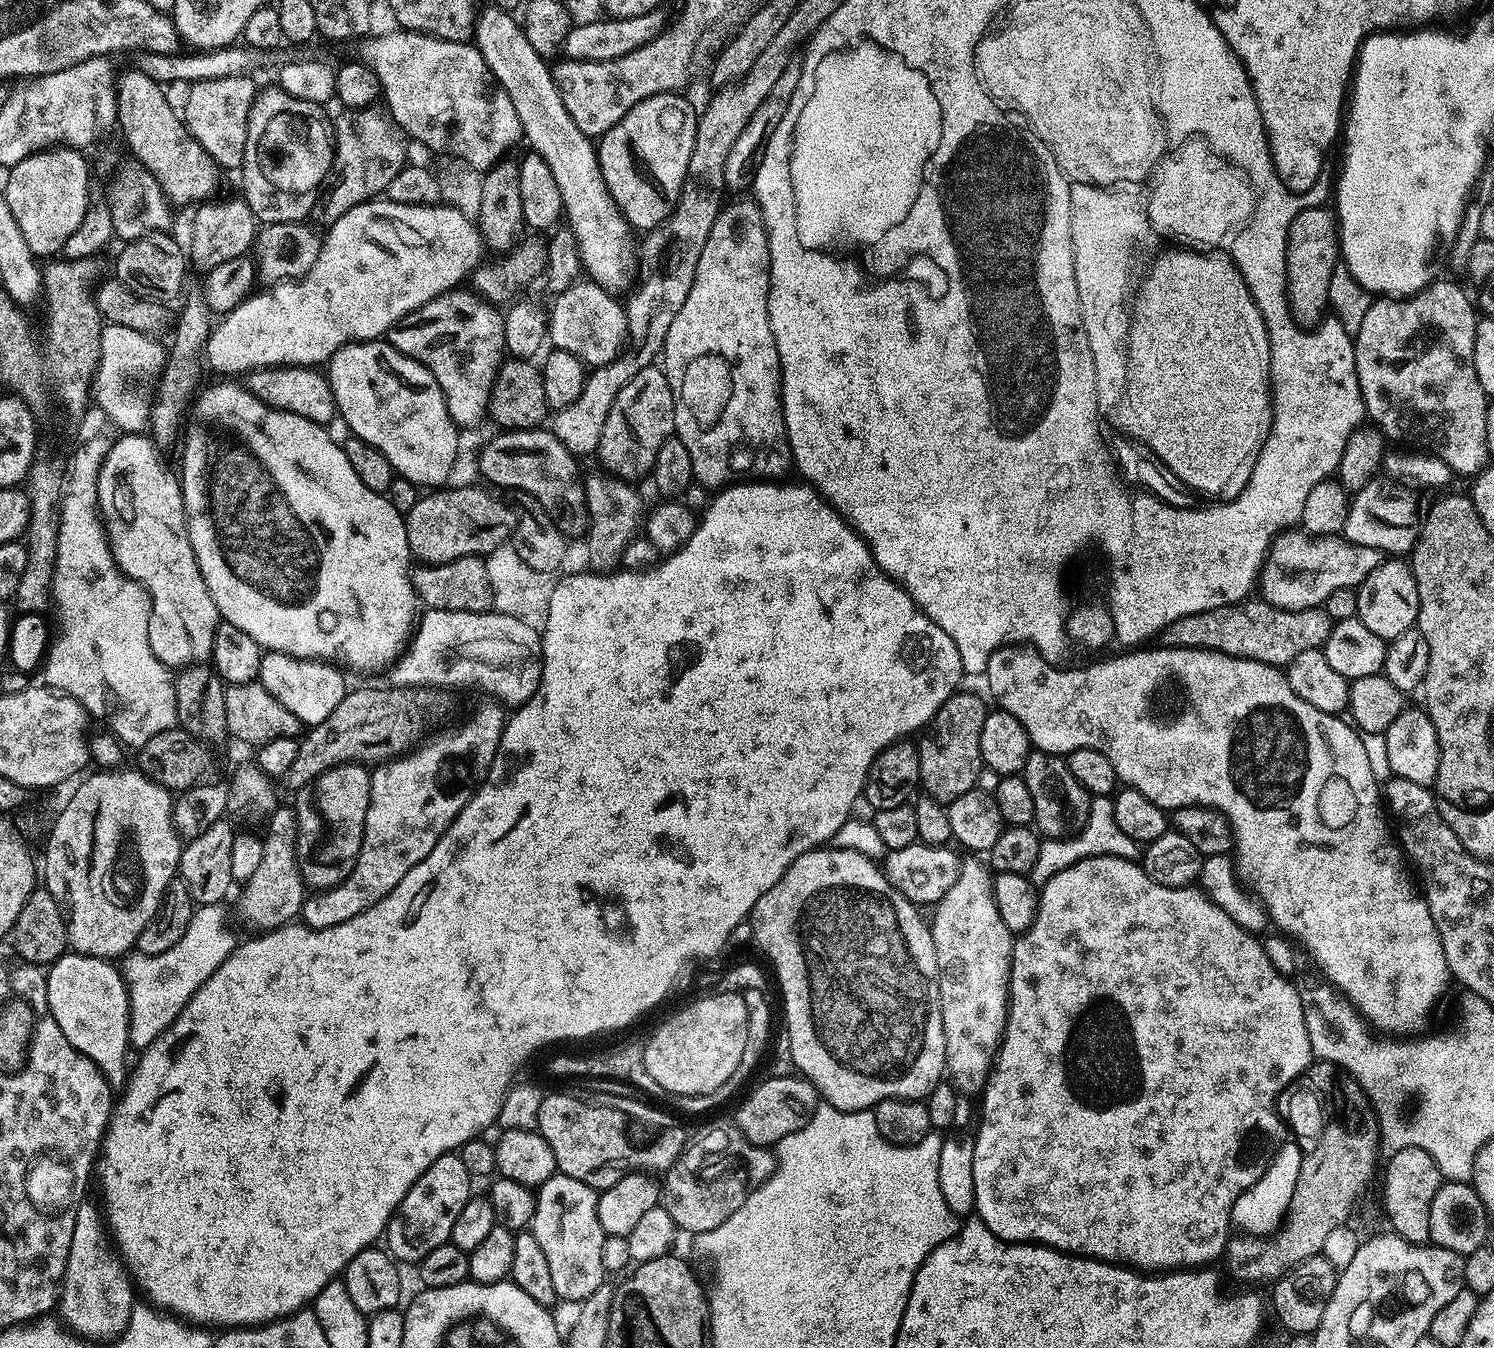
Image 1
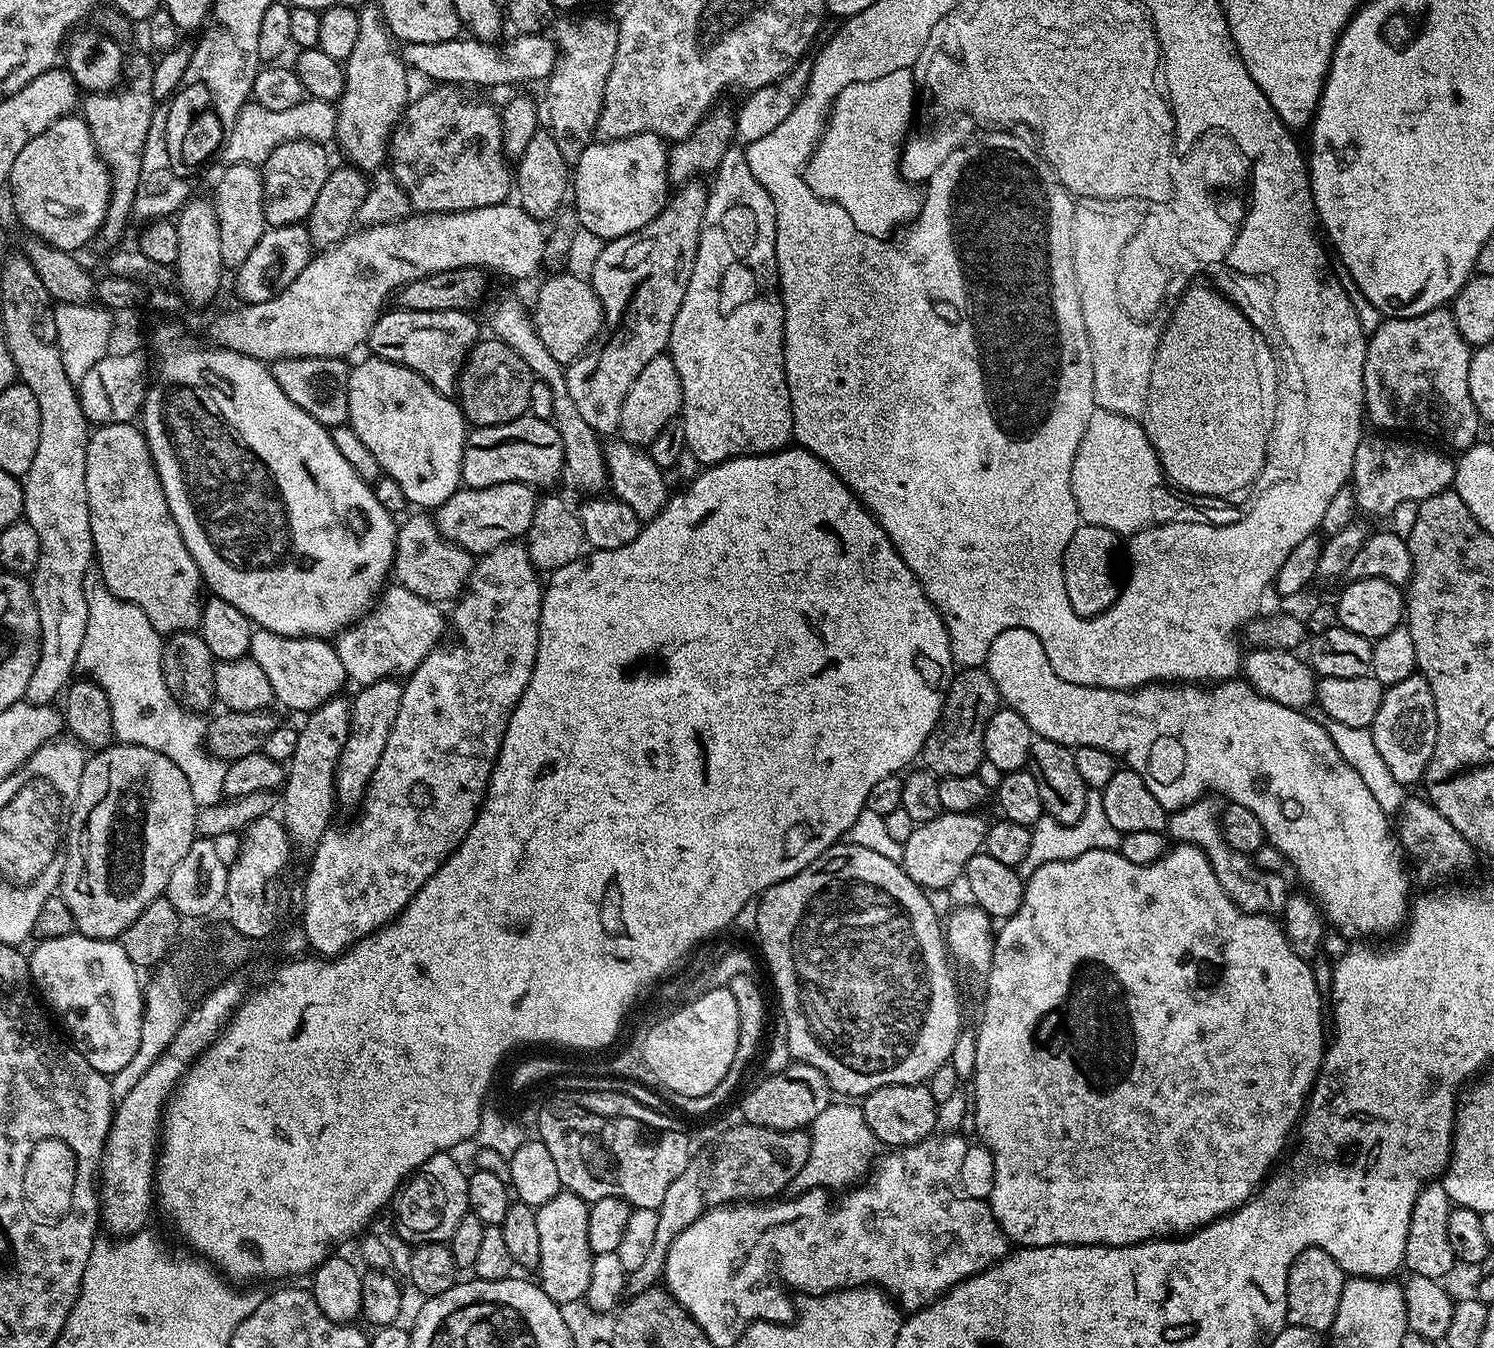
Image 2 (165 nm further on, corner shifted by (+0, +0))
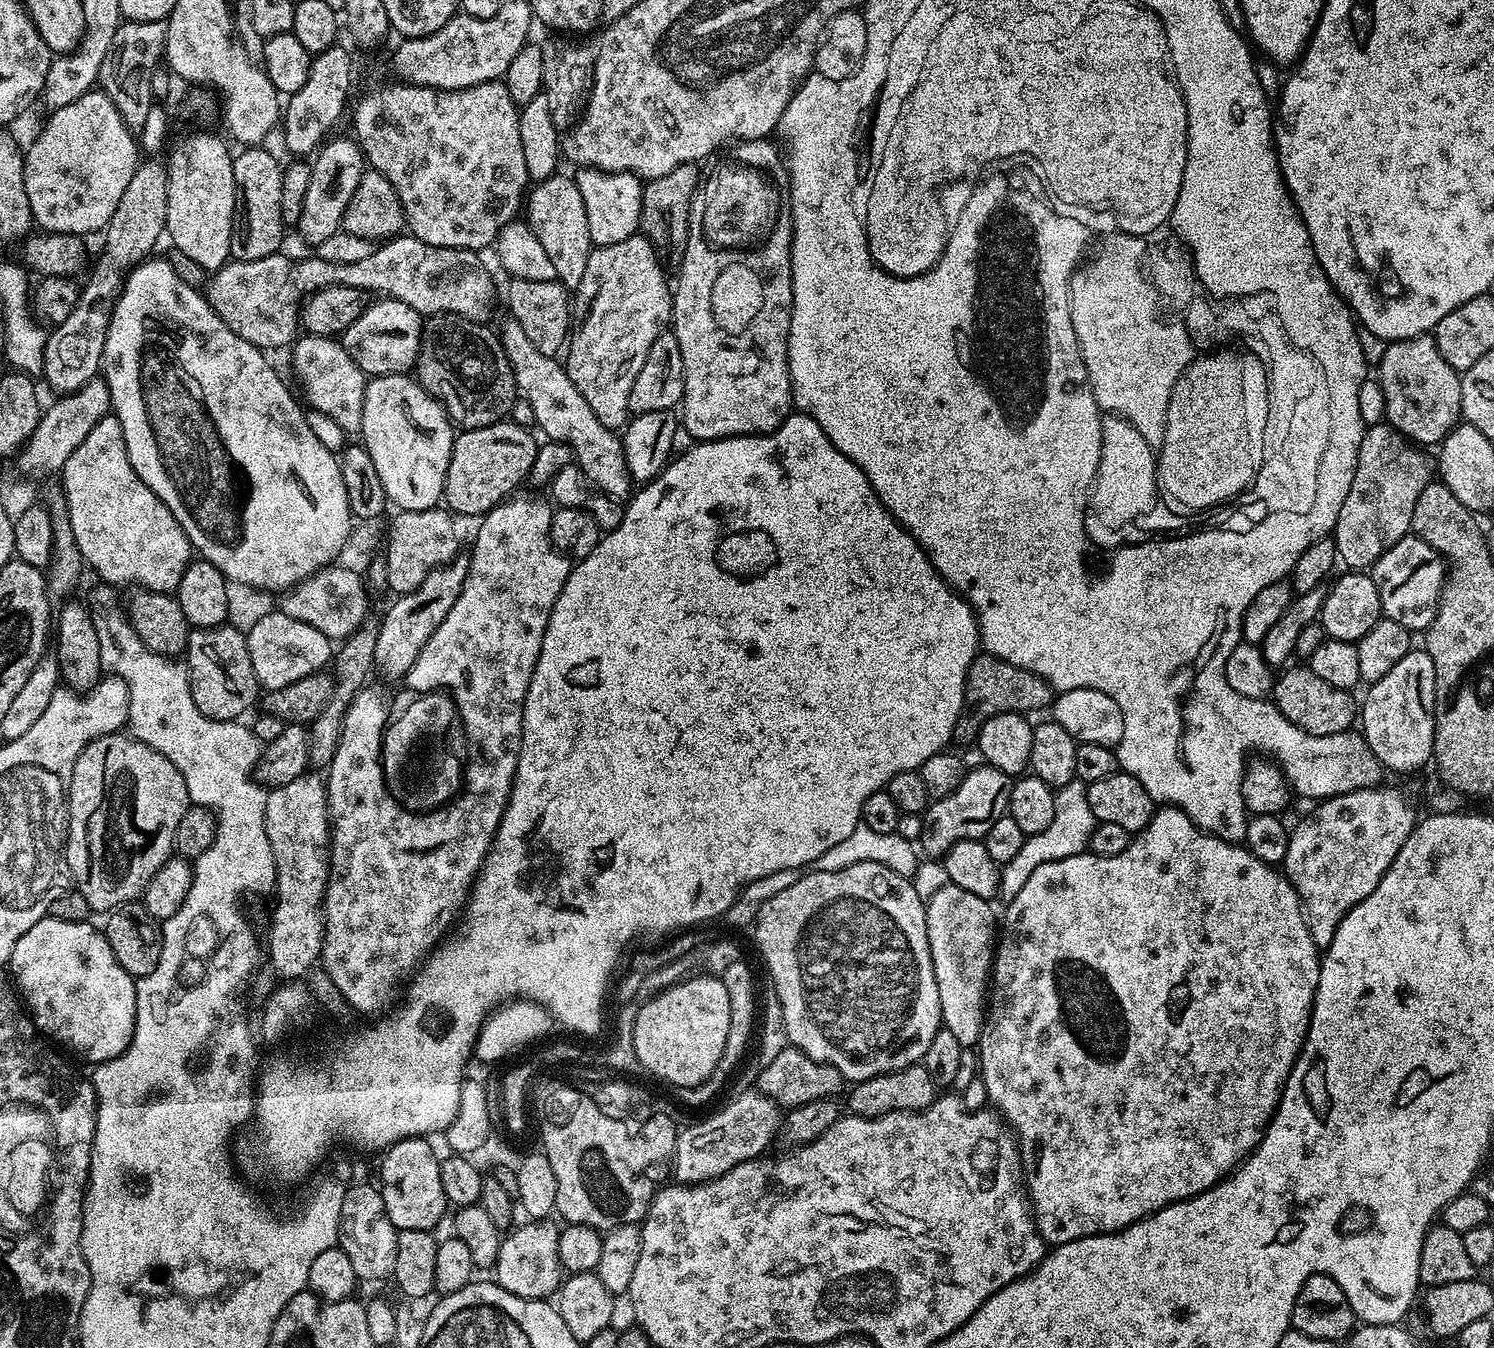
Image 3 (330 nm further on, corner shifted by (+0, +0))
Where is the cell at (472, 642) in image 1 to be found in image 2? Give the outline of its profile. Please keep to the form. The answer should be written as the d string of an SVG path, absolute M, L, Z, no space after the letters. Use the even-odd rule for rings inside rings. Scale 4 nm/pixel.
M399 582L389 583L372 607L335 637L334 647L338 658L342 658L345 677L356 686L363 686L385 678L411 676L445 639L446 616L436 608L439 607L433 601L418 598Z

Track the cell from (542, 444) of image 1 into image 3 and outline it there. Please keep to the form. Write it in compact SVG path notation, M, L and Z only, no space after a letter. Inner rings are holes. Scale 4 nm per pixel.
M513 422L461 431L452 442L443 503L457 517L476 516L475 518L483 517L491 508L504 503L506 498L517 491L515 488L520 483L524 484L529 479L538 447L538 440L532 434L529 429L521 428Z

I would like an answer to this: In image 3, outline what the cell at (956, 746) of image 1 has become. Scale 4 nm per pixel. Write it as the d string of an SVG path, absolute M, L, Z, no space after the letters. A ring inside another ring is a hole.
M978 654L968 668L964 691L964 714L959 727L966 735L975 737L982 725L1003 712L1031 713L1031 708L1047 709L1054 699L1054 689L1041 676L1014 666L997 656Z

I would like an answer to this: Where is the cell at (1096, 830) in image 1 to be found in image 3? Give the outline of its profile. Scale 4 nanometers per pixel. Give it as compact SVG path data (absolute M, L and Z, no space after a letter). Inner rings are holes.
M1072 780L1066 786L1055 789L1056 797L1054 798L1054 822L1046 826L1038 834L1027 837L1018 850L1015 858L1010 858L1000 869L1000 891L998 893L1001 901L1007 902L1013 900L1026 886L1026 878L1038 870L1038 866L1046 866L1046 862L1058 862L1062 858L1077 856L1080 852L1087 849L1092 831L1096 829L1098 821L1090 810L1090 798L1088 797L1088 785L1083 780Z

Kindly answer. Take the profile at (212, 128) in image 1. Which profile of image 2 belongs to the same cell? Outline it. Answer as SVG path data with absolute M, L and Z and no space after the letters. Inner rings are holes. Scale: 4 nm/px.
M305 98L298 106L290 106L290 110L266 110L266 106L249 102L238 114L234 130L224 141L223 163L263 166L276 147L291 140L312 140L316 144L327 145L336 134L337 111L333 101L311 98Z

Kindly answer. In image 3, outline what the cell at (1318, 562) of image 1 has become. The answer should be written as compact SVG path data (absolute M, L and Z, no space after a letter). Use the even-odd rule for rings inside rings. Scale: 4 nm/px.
M1409 534L1402 537L1394 546L1390 546L1371 566L1370 575L1380 588L1380 611L1383 619L1398 622L1398 626L1402 626L1407 632L1413 634L1423 633L1434 622L1446 579L1446 560L1421 536Z

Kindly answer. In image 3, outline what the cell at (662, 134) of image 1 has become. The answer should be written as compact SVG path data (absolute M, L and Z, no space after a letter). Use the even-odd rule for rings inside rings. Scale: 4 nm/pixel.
M580 168L577 173L574 179L582 194L582 203L586 206L586 219L593 245L597 248L614 246L637 235L644 197L644 184L640 177L632 172L603 172L597 168Z

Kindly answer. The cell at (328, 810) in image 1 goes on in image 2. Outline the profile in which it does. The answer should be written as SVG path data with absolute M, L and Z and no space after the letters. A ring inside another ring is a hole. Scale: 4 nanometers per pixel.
M385 678L363 685L357 692L360 693L350 700L352 717L348 723L348 737L336 767L336 802L341 809L363 805L374 770L378 770L378 762L382 762L382 750L386 750L394 718L398 718L404 684L396 678Z

